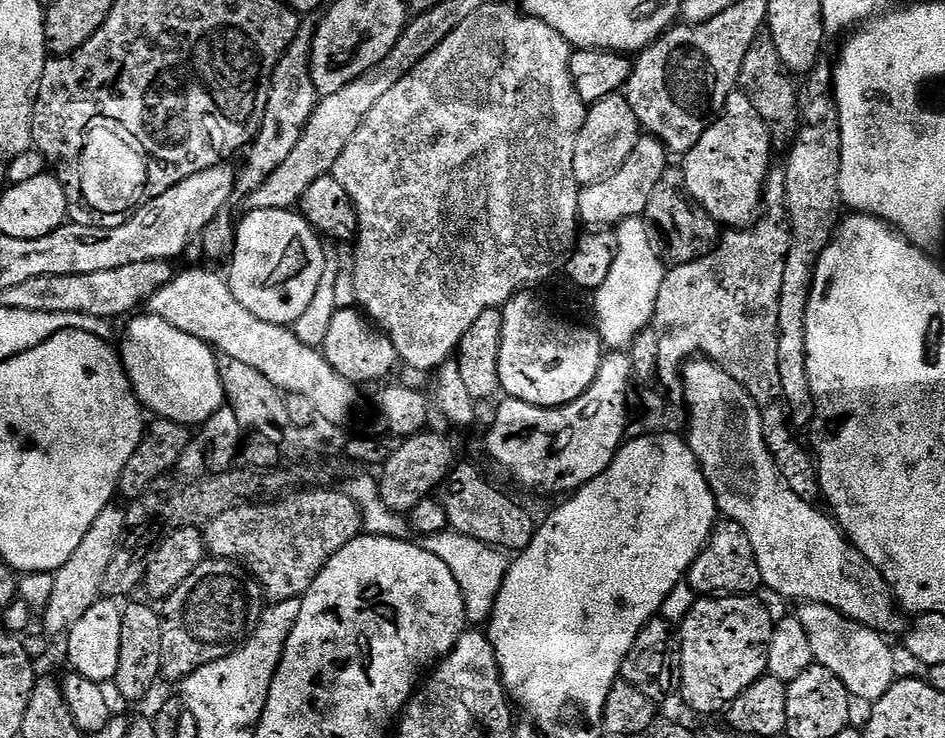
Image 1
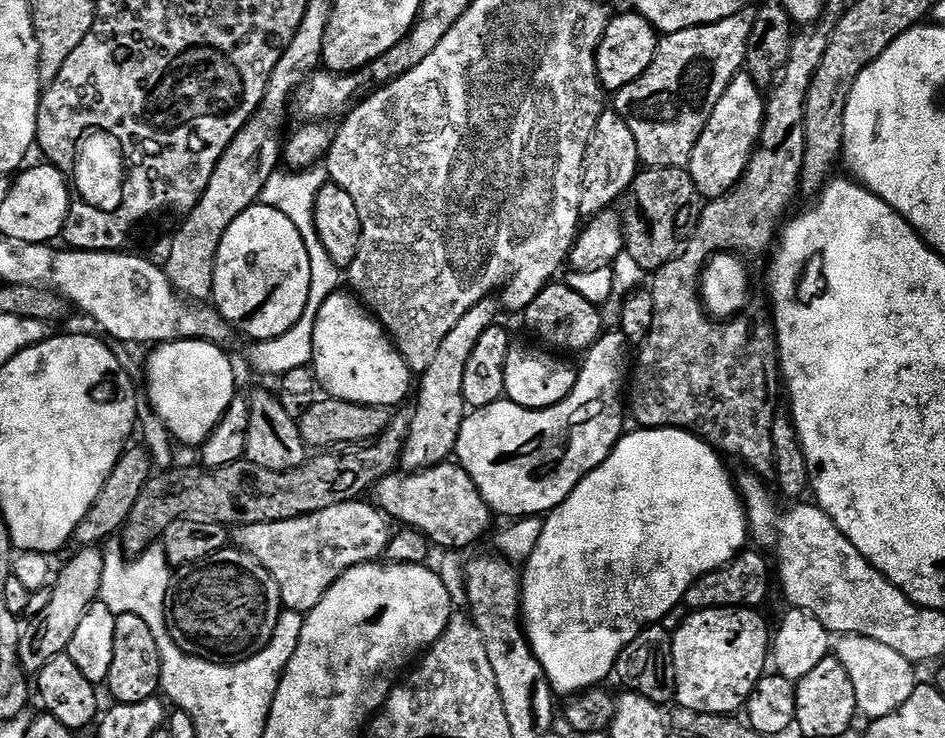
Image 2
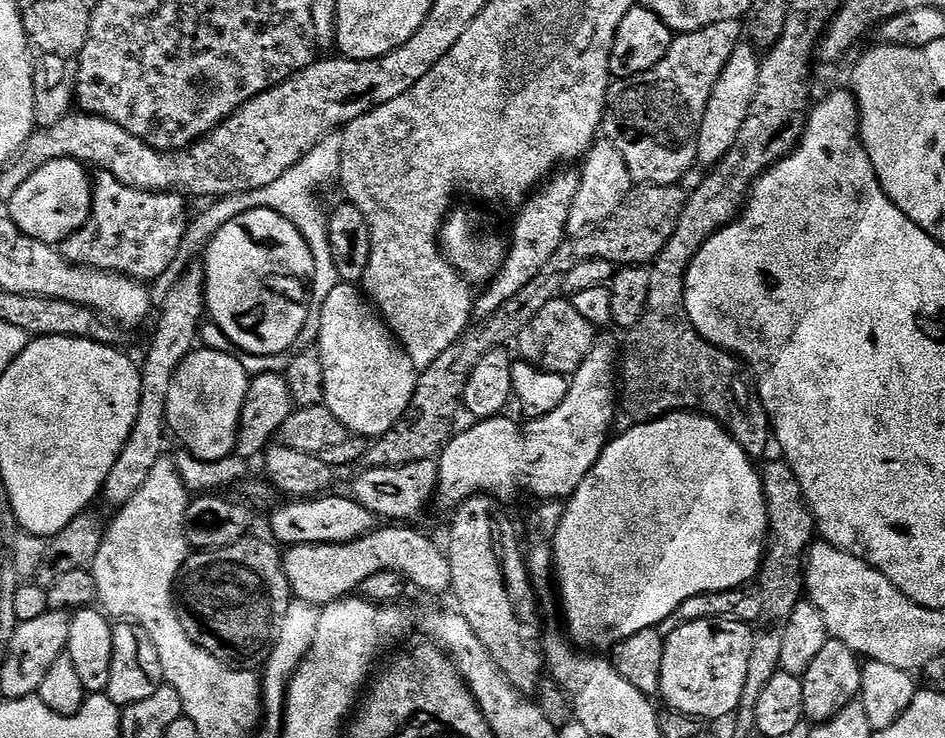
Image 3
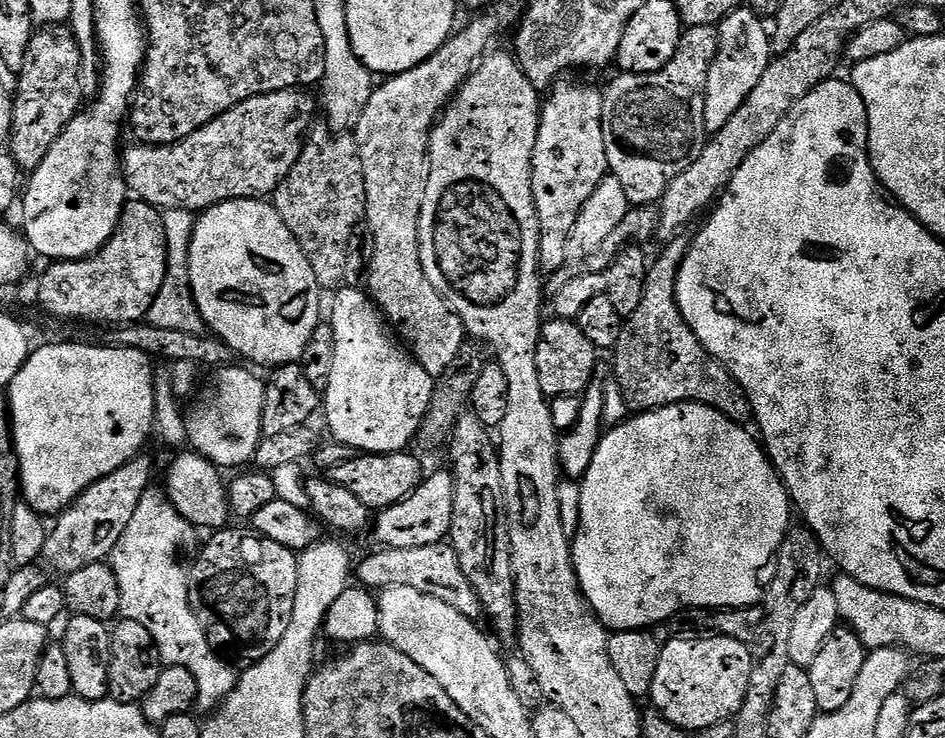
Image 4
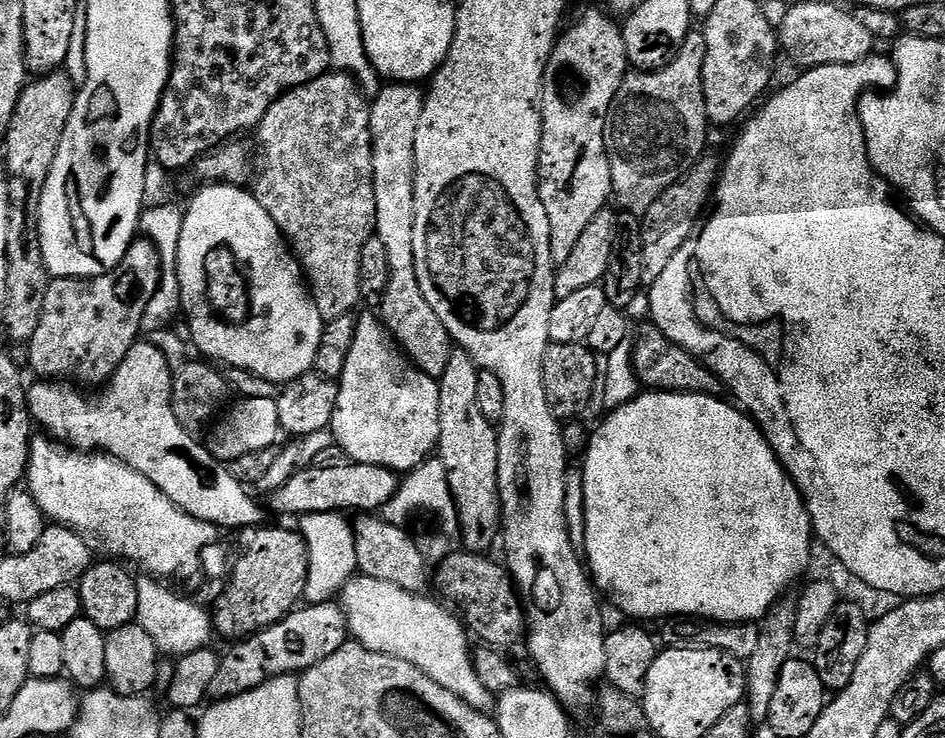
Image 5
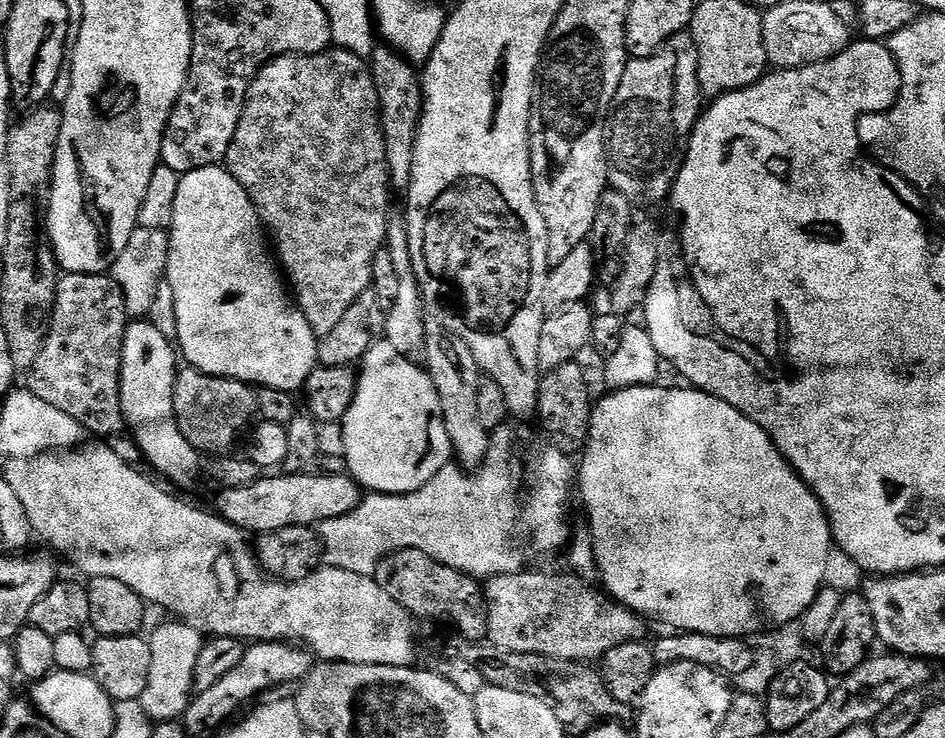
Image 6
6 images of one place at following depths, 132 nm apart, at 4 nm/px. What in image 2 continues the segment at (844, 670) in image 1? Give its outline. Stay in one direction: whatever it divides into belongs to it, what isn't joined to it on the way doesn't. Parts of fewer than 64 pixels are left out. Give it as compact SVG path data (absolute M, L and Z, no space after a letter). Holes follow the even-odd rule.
M848 635L839 637L834 646L834 654L842 666L845 667L850 680L854 685L856 707L861 715L866 714L867 719L873 720L878 717L885 717L886 714L893 713L898 706L902 706L910 694L918 687L918 679L914 672L915 665L893 650L890 646L885 646L882 642L876 642L874 639L862 638L860 635Z

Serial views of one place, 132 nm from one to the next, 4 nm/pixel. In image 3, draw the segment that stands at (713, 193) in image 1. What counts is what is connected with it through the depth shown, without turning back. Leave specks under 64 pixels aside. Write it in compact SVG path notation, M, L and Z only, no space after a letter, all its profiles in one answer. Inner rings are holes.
M741 42L730 54L730 62L722 70L714 90L710 94L710 102L706 106L706 114L702 118L702 126L698 130L696 139L696 158L702 165L715 166L720 163L725 154L734 146L738 138L738 130L748 117L748 111L752 105L752 99L758 87L758 70L761 61L758 59L757 49L747 42Z

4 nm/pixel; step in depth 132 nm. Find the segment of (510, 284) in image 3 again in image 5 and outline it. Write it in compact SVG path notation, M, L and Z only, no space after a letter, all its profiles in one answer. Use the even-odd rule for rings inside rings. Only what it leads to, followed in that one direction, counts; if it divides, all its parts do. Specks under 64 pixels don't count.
M607 11L604 12L584 12L569 28L567 25L563 29L556 45L552 47L544 71L544 89L540 91L542 138L536 174L542 206L546 206L546 218L550 218L550 250L552 263L556 266L568 261L586 226L590 226L596 215L609 207L614 196L610 162L604 141L604 123L608 117L608 108L628 75L630 65L626 54L624 29L611 20L613 17Z

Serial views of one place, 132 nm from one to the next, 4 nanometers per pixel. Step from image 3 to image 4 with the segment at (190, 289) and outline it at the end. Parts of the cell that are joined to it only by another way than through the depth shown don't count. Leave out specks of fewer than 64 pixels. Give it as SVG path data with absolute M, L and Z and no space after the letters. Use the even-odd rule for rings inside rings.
M148 454L127 460L118 466L118 470L94 482L69 508L55 517L56 525L51 525L46 538L43 563L59 574L82 570L82 566L105 563L118 544L118 538L122 538L126 526L130 524L130 518L134 518L134 510L138 510L142 494L146 494L153 484L152 460Z

